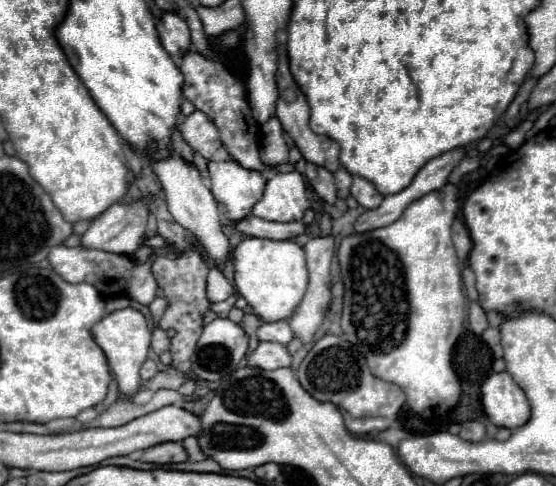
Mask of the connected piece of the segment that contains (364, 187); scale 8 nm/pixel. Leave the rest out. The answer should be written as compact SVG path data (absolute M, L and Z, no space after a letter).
M353 175L353 185L351 185L351 195L363 205L365 209L375 209L383 201L383 195L375 189L375 185L359 175Z

